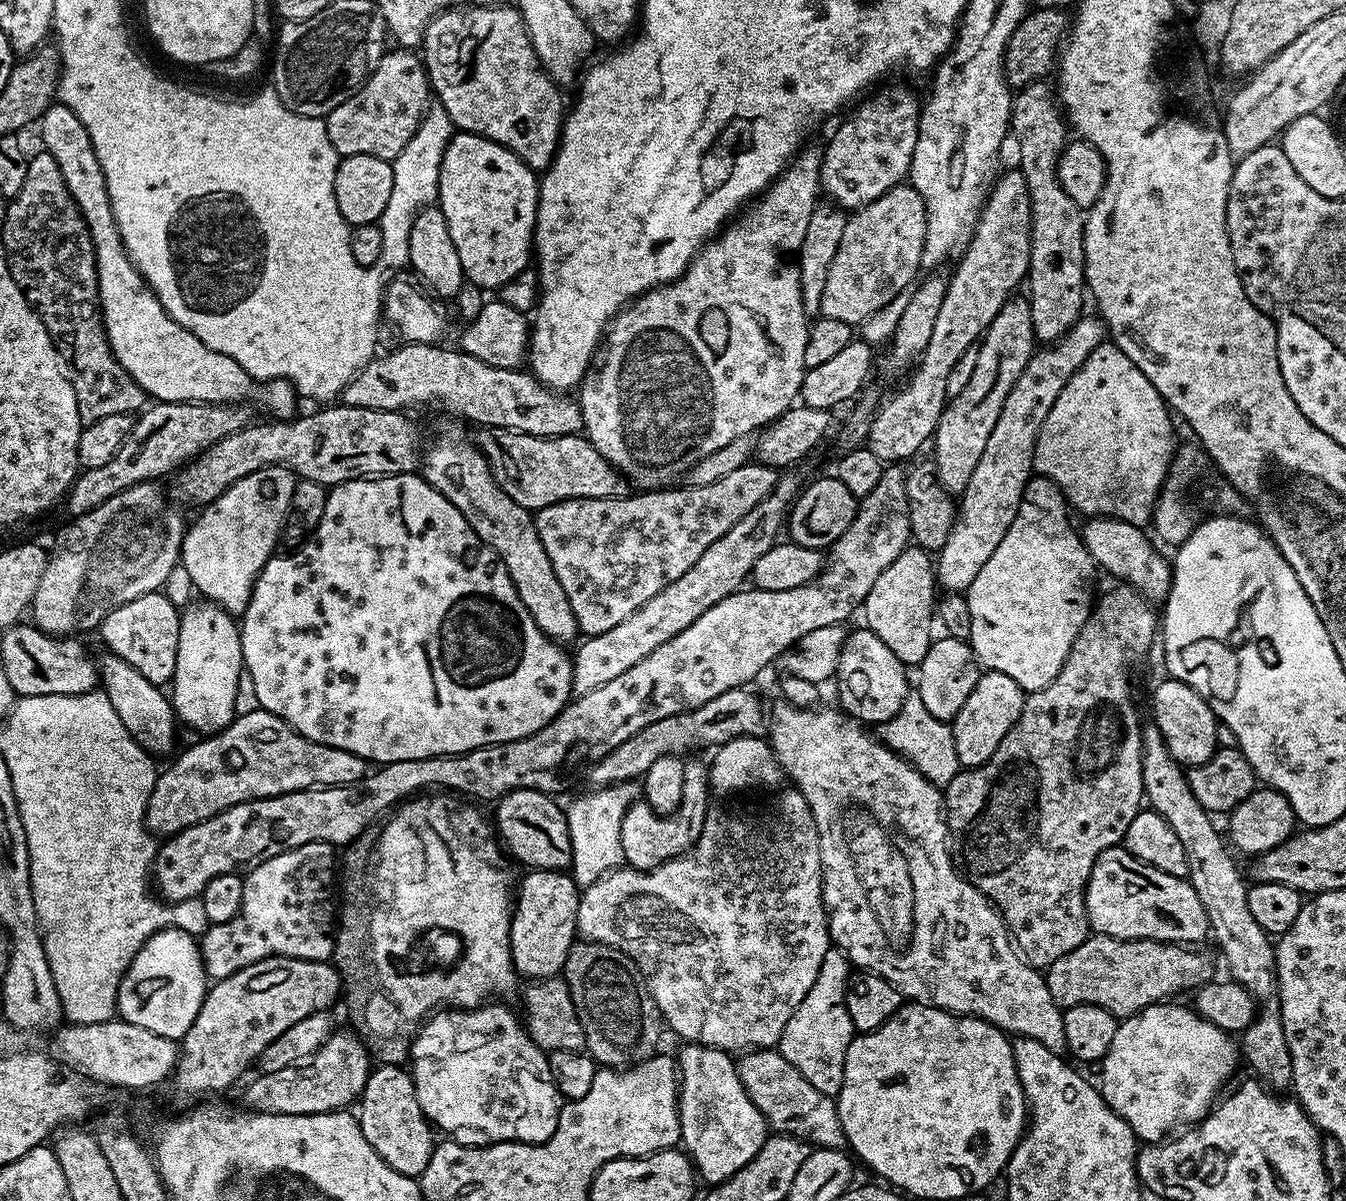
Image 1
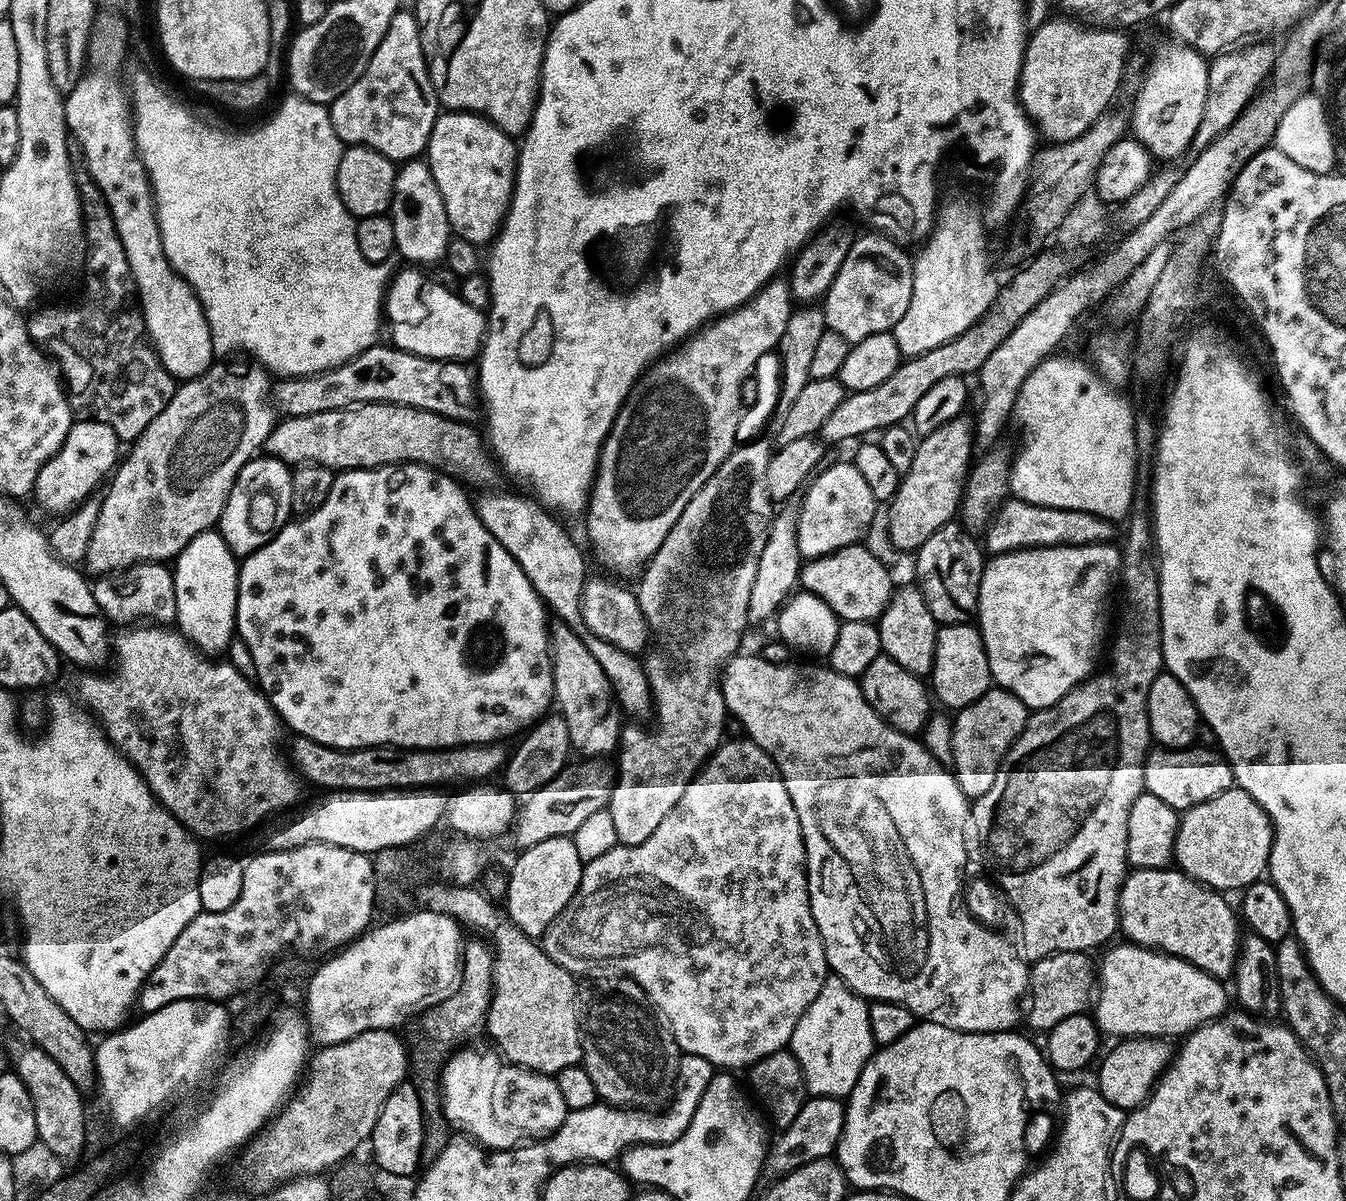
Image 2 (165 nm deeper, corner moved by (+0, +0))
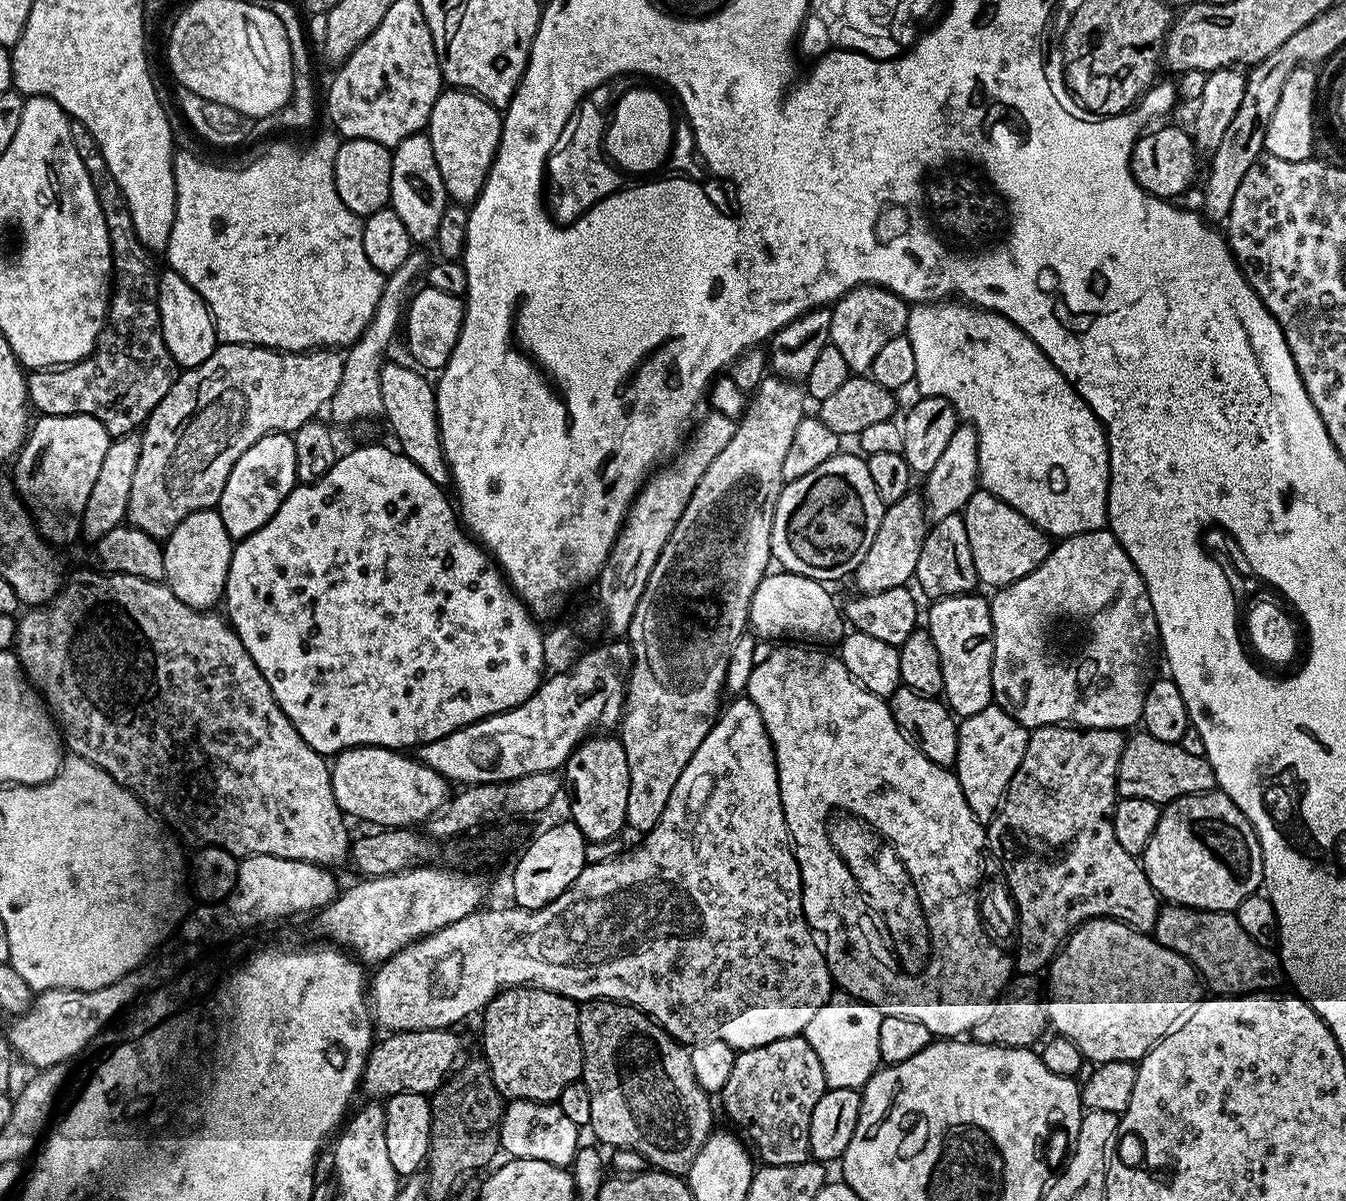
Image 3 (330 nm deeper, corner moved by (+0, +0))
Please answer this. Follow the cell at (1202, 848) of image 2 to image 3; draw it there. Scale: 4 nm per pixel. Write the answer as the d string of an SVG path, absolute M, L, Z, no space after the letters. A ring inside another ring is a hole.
M1213 790L1211 792L1199 792L1193 796L1179 796L1176 800L1170 800L1163 805L1158 818L1158 826L1154 826L1154 834L1150 834L1150 842L1146 846L1142 857L1142 867L1150 886L1156 891L1157 897L1163 898L1168 904L1181 904L1187 908L1196 908L1197 910L1206 910L1207 912L1230 912L1235 913L1236 908L1246 899L1257 895L1261 891L1264 883L1264 863L1262 862L1262 846L1258 842L1258 834L1254 826L1234 806L1232 799L1224 792Z

